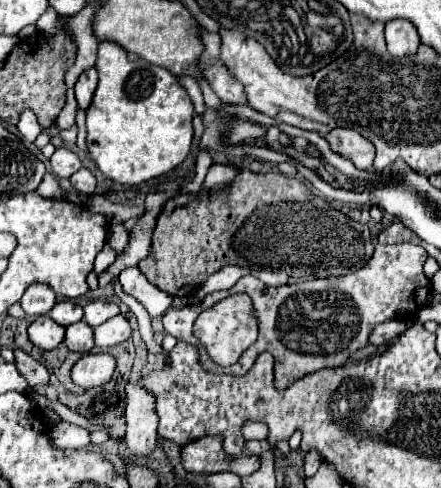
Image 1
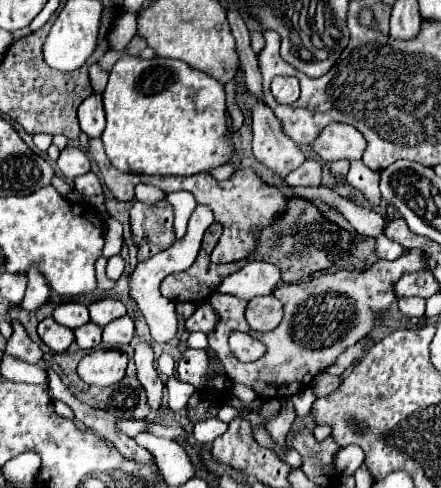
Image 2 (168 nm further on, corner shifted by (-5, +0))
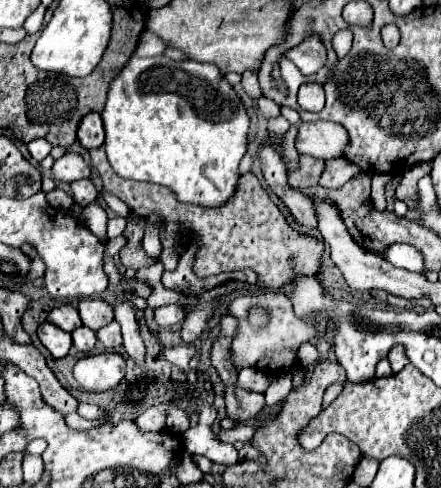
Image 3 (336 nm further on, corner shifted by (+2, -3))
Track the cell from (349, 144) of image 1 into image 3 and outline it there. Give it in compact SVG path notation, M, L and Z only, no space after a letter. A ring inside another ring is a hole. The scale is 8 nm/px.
M300 121L296 135L296 149L298 153L312 155L316 159L332 159L340 157L344 147L348 145L348 133L344 127L332 121Z

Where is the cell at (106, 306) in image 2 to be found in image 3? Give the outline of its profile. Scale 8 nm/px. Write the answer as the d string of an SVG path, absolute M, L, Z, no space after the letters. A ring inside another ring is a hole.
M80 299L78 301L78 311L82 317L82 323L94 331L98 331L100 327L108 325L114 319L112 313L112 305L106 303L104 299Z

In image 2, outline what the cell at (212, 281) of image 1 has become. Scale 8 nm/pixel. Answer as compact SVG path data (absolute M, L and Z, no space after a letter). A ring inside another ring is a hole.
M255 260L255 262L245 264L239 272L227 276L221 282L219 292L235 294L239 298L251 300L255 296L271 294L273 288L279 284L279 280L281 280L281 272L275 264Z

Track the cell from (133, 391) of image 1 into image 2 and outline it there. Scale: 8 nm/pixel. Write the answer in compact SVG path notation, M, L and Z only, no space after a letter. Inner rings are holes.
M137 342L135 366L137 366L137 378L143 384L143 390L147 394L147 406L151 412L157 412L161 408L163 382L161 382L159 372L155 370L155 356L153 356L153 350L149 344Z

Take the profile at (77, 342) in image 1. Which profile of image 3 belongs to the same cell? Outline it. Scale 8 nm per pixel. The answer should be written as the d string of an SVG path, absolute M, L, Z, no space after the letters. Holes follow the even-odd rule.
M78 327L72 333L72 339L74 339L74 345L80 351L92 351L94 345L96 345L96 333L92 329L88 329L88 327Z

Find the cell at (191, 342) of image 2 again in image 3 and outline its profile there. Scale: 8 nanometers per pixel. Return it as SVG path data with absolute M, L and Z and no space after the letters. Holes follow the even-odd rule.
M244 368L239 372L239 387L259 393L264 393L271 383L271 378L266 371L256 368Z

